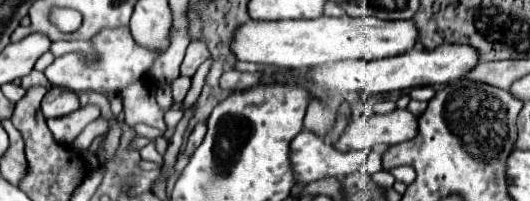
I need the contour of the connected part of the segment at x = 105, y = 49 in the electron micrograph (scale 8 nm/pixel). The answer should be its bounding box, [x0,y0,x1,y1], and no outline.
[45,28,157,92]

